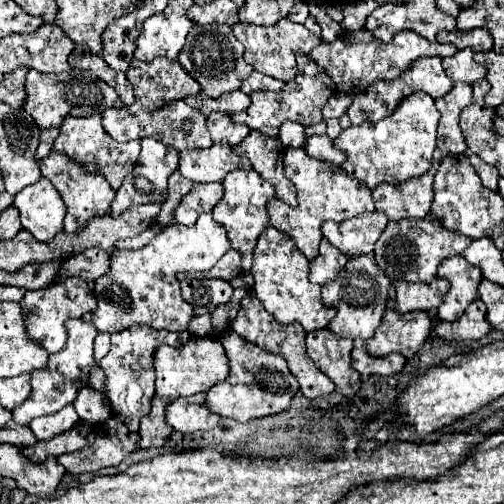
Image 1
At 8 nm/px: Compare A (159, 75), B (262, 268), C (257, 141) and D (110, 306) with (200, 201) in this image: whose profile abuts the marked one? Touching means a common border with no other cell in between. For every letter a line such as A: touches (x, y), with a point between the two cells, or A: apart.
A: apart
B: apart
C: apart
D: touches (202, 212)

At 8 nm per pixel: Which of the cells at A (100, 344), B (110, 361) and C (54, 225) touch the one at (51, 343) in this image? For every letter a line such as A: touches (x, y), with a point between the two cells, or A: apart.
A: apart
B: apart
C: apart

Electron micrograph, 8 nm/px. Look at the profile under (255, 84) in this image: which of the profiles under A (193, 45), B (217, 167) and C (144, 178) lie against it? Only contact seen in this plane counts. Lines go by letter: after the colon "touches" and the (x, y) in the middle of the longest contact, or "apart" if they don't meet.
A: touches (244, 79)
B: apart
C: apart

